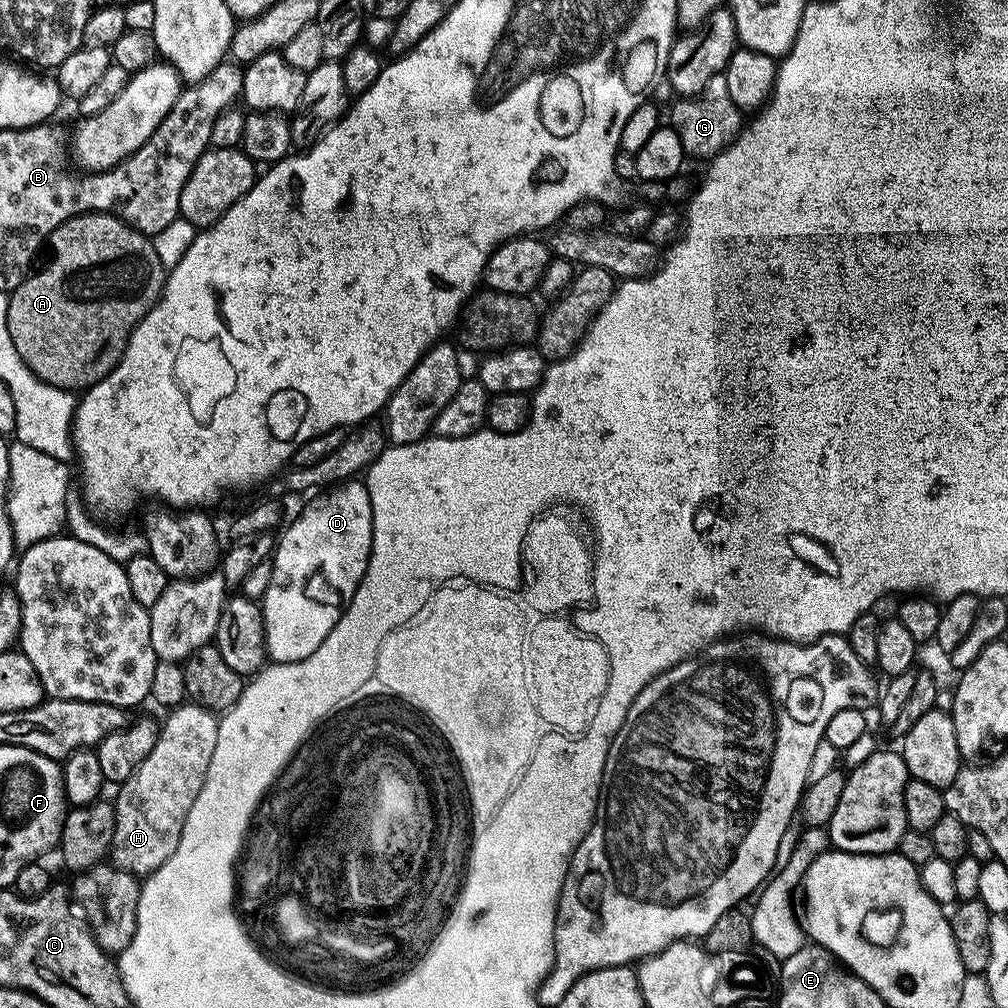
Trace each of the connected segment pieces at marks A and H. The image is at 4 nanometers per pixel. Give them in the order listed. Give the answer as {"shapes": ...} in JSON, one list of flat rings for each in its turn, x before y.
{"shapes":[[[87,212,84,216,75,216,66,222,62,222,62,226,58,226,58,230,52,232,50,248,51,244,52,261,41,272,33,271,29,274,8,296,8,329,10,330,10,342,14,342,14,350,18,350,22,362,26,362,28,369,39,380,55,388,63,388,66,392,75,393,77,391,76,388,80,388,79,390,93,388,99,380,106,378,106,374,110,374,110,370,114,370,114,366,120,361,122,354,126,350,128,339,132,331,136,328,136,323,160,299,164,291,166,270,162,266,162,262,158,262,158,254,154,250,154,246,149,237,145,236,137,228,131,228,125,220,120,220,117,216,106,212]],[[185,702,173,708,160,724,158,742,154,742,154,750,146,754,142,766,130,774,124,783,119,785,120,792,114,799,116,821,114,822,114,838,110,849,110,860,117,868,129,872,137,878,147,878,174,854,178,842,182,838,182,826,186,822,186,814,190,814,190,806,194,806,194,798,198,798,198,790,202,790,202,782,206,778,206,770,210,766,210,758,214,758,214,742,218,742,218,720,206,708,195,702]]]}

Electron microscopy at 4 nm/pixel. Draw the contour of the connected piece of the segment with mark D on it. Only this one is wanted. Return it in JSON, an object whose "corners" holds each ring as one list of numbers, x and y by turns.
{"corners":[[363,479,346,480,329,487,323,494,313,496,316,497,293,518,292,525,279,533,274,555,271,557,270,586,266,586,262,607,267,659,277,664,298,662,314,654,314,650,322,646,326,634,334,630,338,618,344,613,344,607,354,594,358,582,362,582,362,574,366,574,366,566,372,553,370,494]]}

